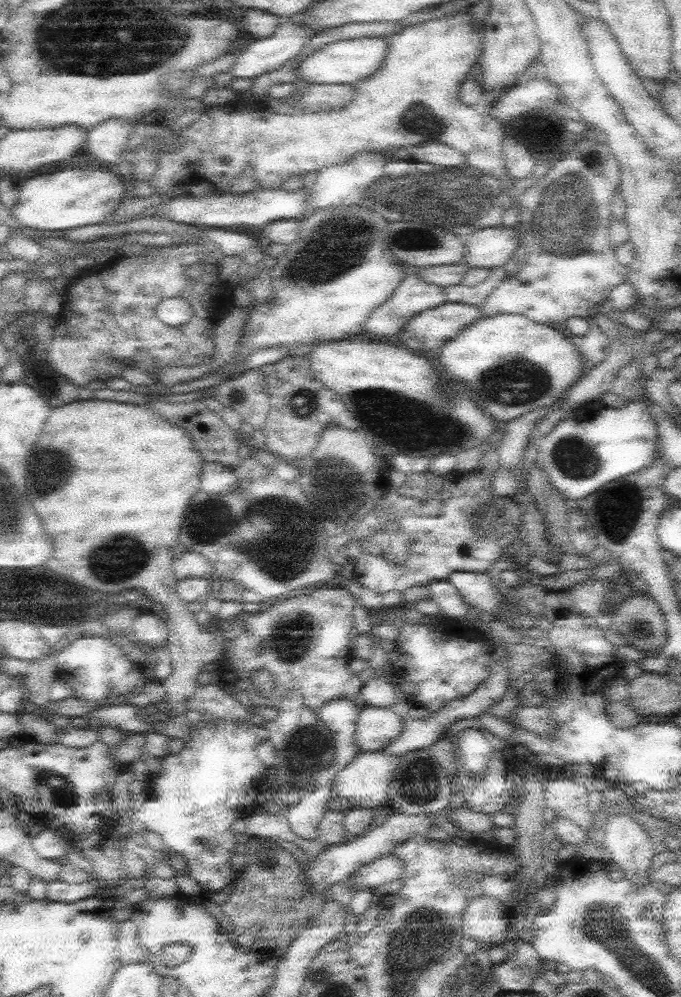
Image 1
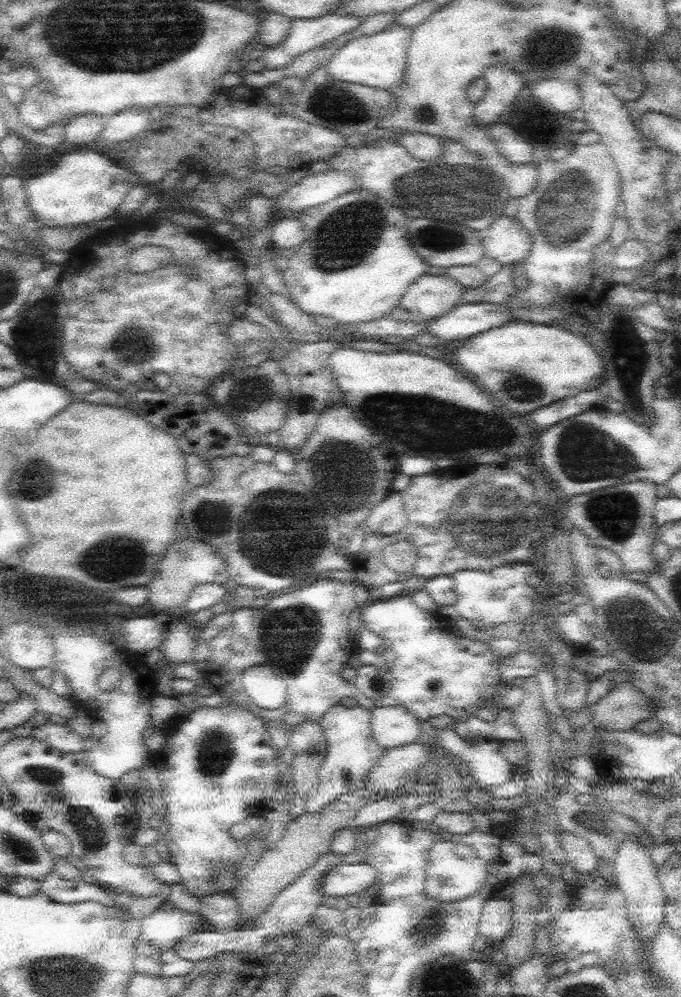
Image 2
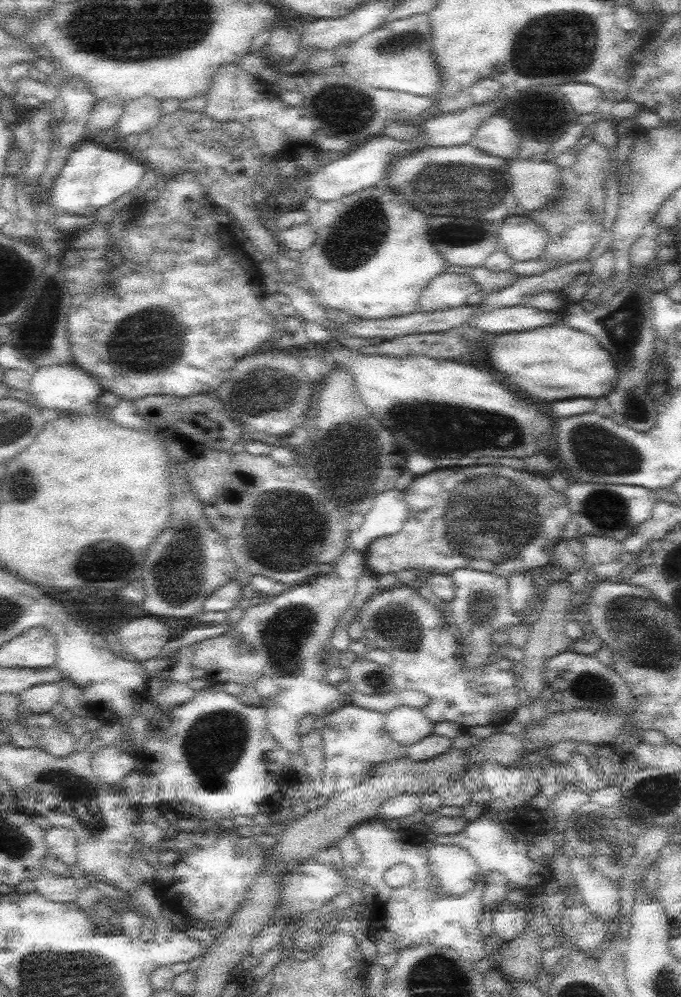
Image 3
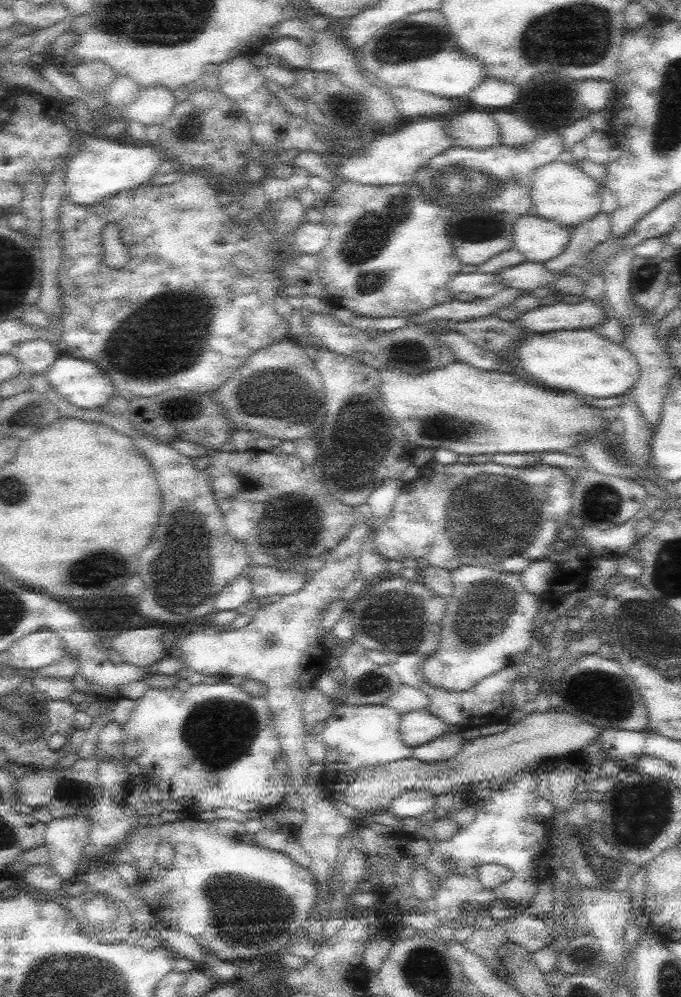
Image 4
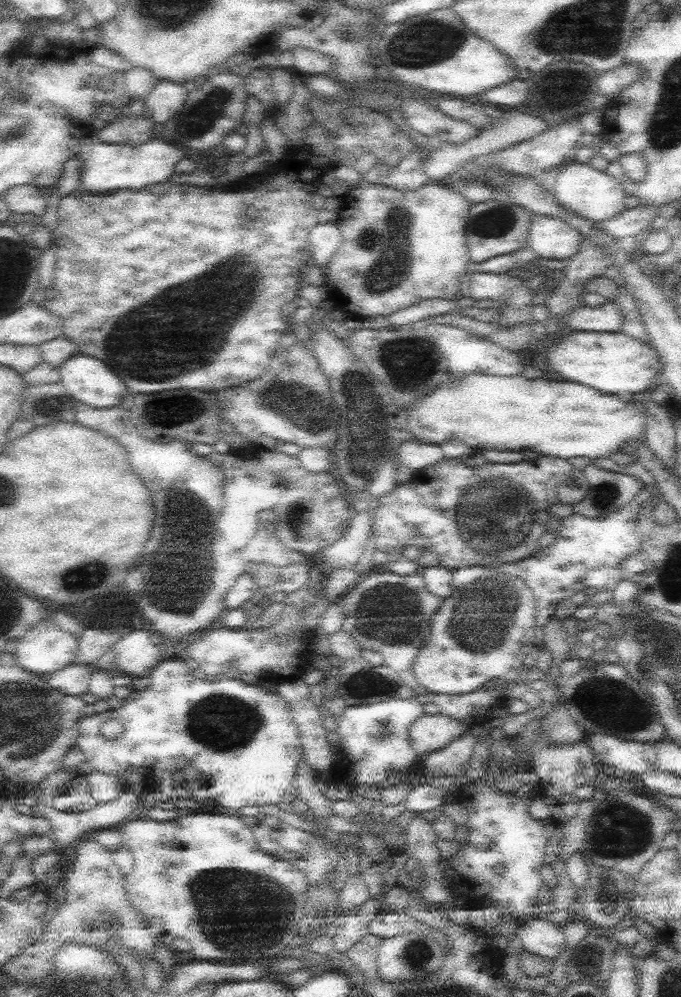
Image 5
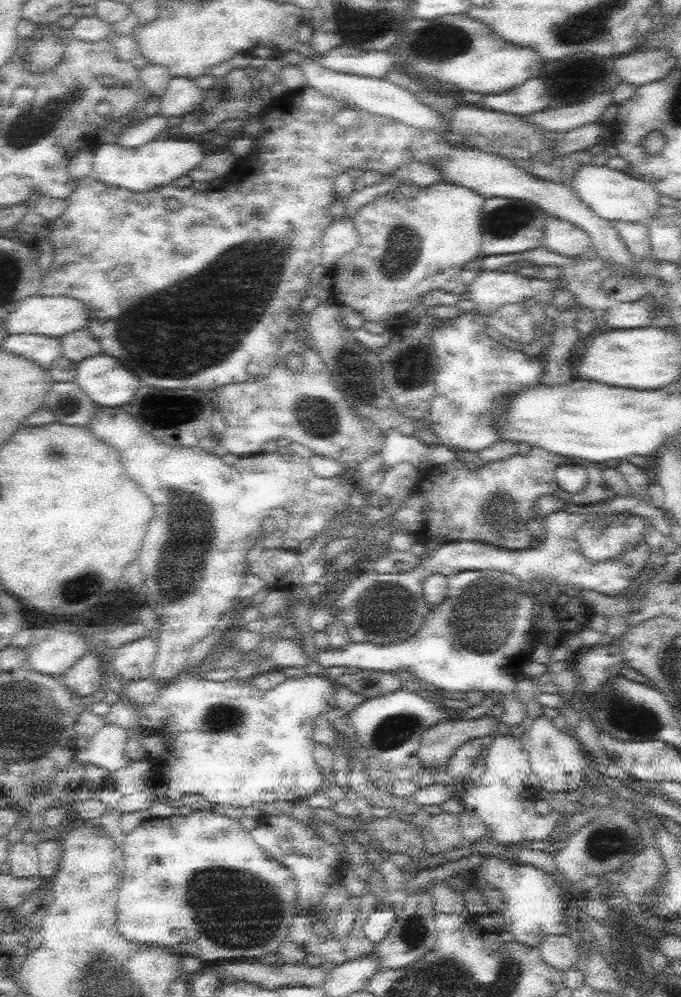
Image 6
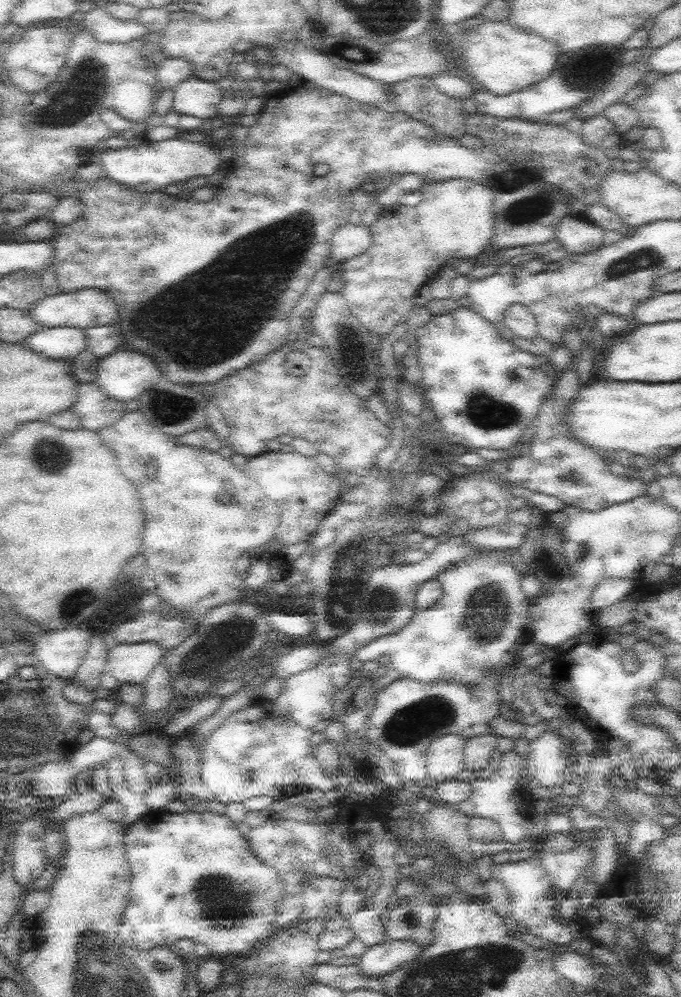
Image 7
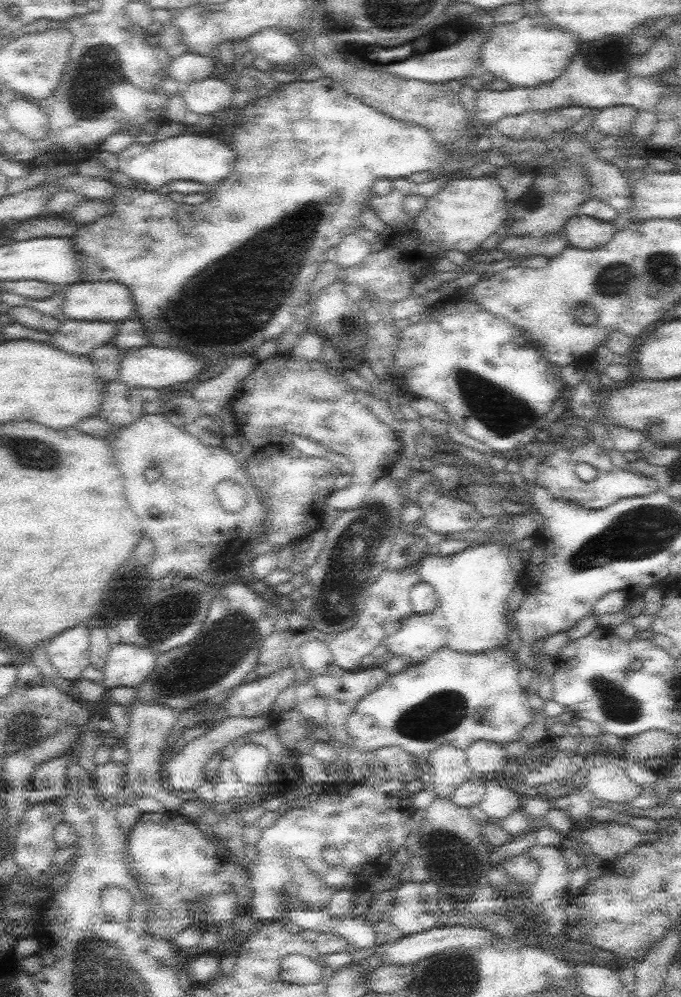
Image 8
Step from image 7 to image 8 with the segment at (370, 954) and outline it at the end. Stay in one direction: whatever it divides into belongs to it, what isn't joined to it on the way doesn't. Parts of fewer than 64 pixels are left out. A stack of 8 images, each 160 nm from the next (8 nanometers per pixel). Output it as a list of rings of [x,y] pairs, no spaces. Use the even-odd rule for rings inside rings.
[[[439,926],[426,932],[420,932],[409,936],[402,936],[392,944],[377,946],[376,956],[383,958],[384,964],[400,964],[400,966],[410,966],[417,964],[425,958],[434,954],[444,953],[449,949],[478,949],[478,947],[488,947],[494,943],[494,934],[486,928],[472,928],[472,926]]]

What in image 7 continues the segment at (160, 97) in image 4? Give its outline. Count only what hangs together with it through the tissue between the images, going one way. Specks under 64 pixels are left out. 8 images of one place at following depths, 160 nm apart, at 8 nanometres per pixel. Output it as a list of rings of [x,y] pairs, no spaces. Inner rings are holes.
[[[192,75],[178,84],[174,90],[173,109],[181,115],[211,119],[218,114],[223,90],[217,82],[207,82]]]

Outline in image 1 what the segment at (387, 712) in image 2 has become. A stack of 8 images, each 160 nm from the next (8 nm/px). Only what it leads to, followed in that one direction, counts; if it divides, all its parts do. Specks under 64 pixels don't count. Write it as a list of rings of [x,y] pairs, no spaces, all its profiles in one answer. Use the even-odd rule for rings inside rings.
[[[362,704],[356,723],[355,741],[361,752],[376,752],[386,748],[402,734],[406,719],[392,708]]]

